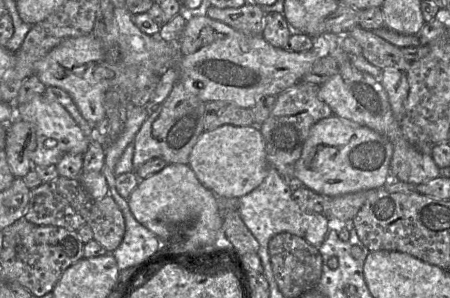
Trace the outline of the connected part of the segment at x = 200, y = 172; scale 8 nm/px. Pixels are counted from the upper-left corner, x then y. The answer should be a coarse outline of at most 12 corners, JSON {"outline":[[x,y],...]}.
{"outline":[[255,123],[204,131],[188,165],[205,188],[240,198],[264,181]]}

